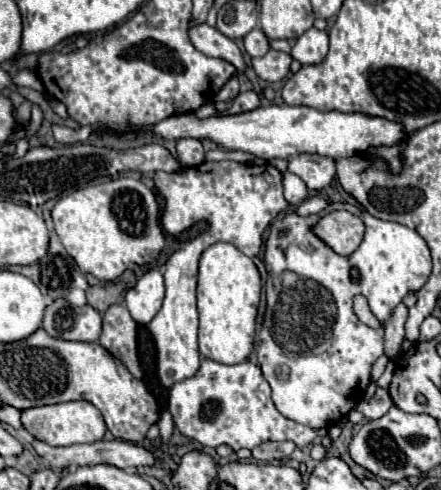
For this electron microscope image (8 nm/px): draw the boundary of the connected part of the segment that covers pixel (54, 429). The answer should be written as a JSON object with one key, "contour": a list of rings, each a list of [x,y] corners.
{"contour":[[[78,400],[78,402],[64,402],[64,404],[54,404],[54,406],[40,406],[40,408],[28,408],[22,410],[22,426],[26,432],[30,432],[36,440],[42,440],[50,446],[72,446],[72,444],[90,444],[96,440],[102,440],[104,432],[106,432],[106,424],[102,422],[102,414],[100,410],[86,402],[86,400]]]}

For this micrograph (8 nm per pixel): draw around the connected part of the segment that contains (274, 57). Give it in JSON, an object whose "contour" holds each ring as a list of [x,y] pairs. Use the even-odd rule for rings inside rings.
{"contour":[[[270,50],[266,56],[254,58],[252,68],[262,80],[272,84],[272,82],[280,82],[288,74],[290,62],[292,62],[292,58],[288,54],[278,52],[278,50]]]}

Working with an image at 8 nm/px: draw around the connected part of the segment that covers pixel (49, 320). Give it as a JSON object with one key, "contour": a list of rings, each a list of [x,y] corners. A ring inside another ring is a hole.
{"contour":[[[54,300],[46,312],[42,328],[62,340],[96,342],[102,328],[102,316],[90,306],[72,306],[68,300]]]}

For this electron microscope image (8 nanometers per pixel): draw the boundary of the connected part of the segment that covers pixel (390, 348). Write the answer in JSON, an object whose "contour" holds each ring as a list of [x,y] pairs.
{"contour":[[[400,302],[392,316],[384,322],[384,332],[386,332],[386,344],[384,344],[384,354],[388,358],[394,358],[396,352],[400,350],[400,344],[404,340],[404,322],[408,316],[408,308]]]}

